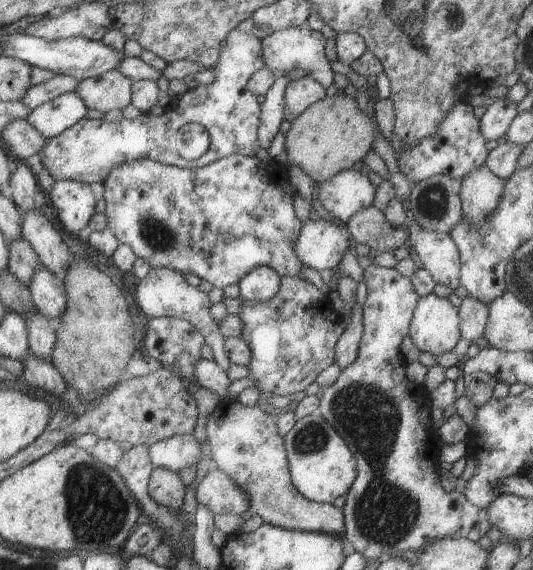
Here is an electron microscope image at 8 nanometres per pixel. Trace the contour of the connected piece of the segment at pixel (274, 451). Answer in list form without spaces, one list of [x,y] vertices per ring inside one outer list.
[[[219,401],[212,412],[205,419],[205,434],[207,451],[213,467],[226,472],[242,492],[246,492],[250,508],[248,512],[251,516],[260,516],[263,523],[272,524],[288,530],[304,532],[325,532],[343,538],[344,520],[343,512],[340,508],[334,507],[332,503],[318,503],[306,500],[292,484],[288,463],[285,455],[283,437],[278,434],[276,428],[276,418],[273,411],[268,411],[262,404],[244,406],[238,401]]]

